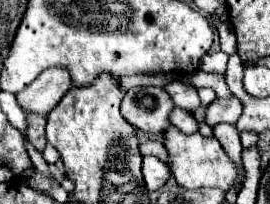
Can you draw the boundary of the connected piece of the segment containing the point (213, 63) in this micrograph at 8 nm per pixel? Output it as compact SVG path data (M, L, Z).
M223 51L213 54L206 54L201 60L200 68L206 73L220 73L226 71L229 55Z

